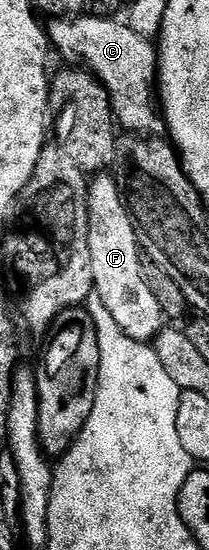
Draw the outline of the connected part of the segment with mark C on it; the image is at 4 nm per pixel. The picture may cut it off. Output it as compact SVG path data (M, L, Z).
M70 16L50 21L47 37L52 49L56 53L58 50L69 61L66 63L80 64L100 80L109 93L114 119L122 131L133 136L161 136L166 133L165 116L159 109L159 50L150 39L137 35L124 21L88 16Z

